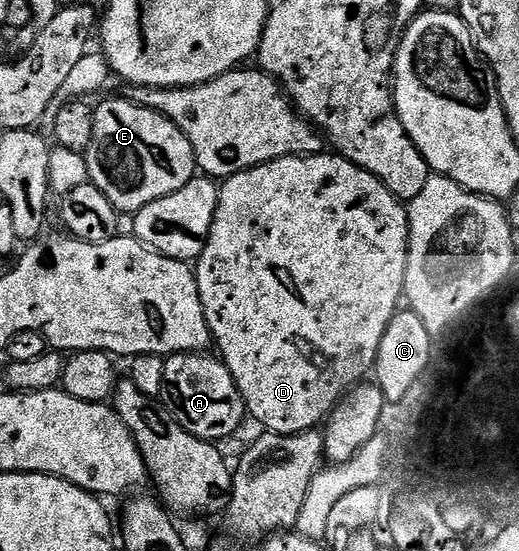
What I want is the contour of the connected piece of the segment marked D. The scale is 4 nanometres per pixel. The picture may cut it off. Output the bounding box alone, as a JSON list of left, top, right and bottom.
[194,154,410,436]

